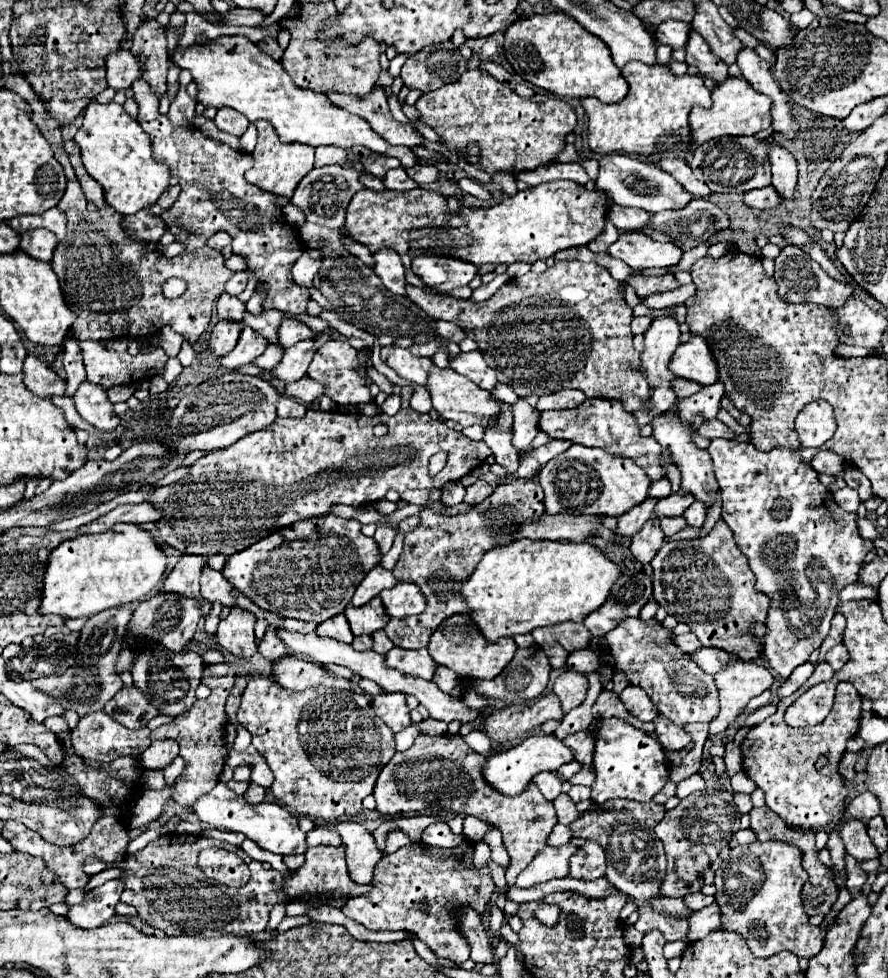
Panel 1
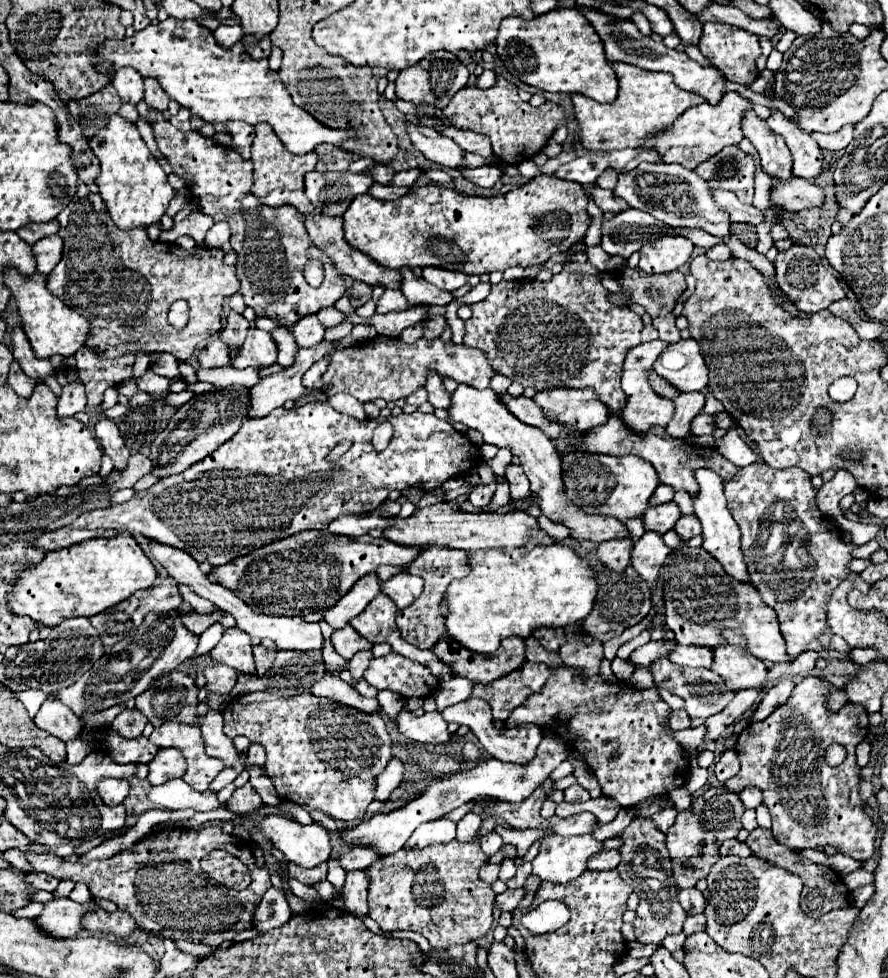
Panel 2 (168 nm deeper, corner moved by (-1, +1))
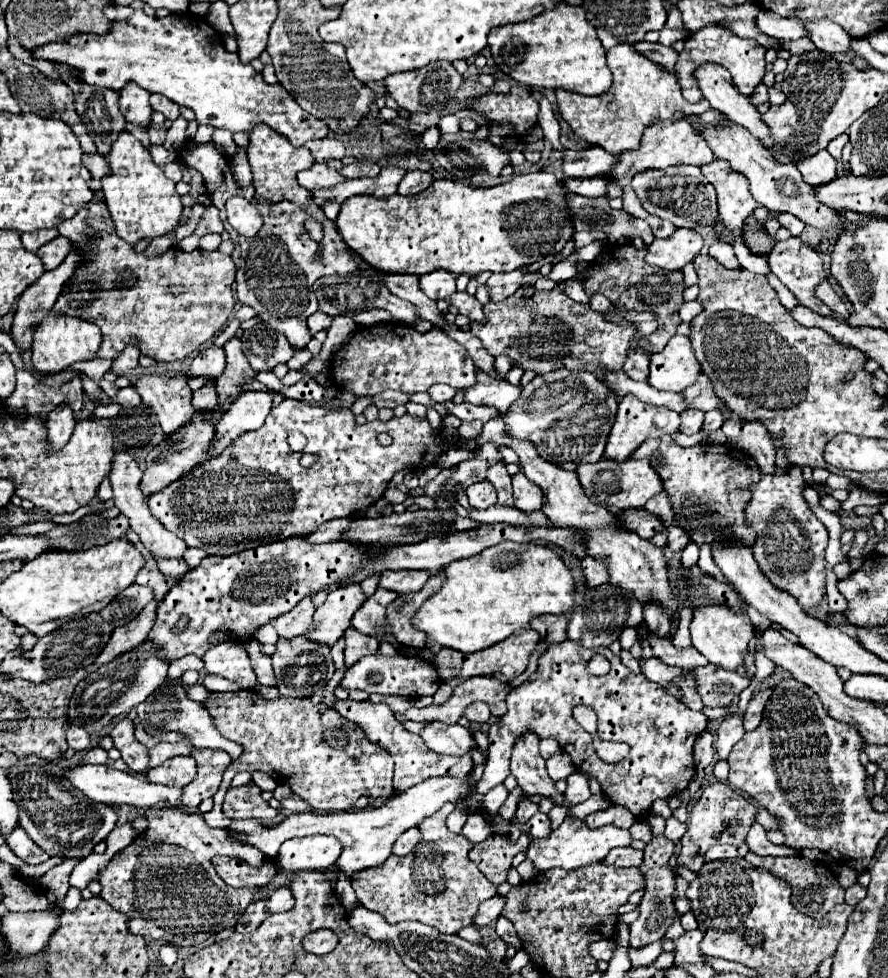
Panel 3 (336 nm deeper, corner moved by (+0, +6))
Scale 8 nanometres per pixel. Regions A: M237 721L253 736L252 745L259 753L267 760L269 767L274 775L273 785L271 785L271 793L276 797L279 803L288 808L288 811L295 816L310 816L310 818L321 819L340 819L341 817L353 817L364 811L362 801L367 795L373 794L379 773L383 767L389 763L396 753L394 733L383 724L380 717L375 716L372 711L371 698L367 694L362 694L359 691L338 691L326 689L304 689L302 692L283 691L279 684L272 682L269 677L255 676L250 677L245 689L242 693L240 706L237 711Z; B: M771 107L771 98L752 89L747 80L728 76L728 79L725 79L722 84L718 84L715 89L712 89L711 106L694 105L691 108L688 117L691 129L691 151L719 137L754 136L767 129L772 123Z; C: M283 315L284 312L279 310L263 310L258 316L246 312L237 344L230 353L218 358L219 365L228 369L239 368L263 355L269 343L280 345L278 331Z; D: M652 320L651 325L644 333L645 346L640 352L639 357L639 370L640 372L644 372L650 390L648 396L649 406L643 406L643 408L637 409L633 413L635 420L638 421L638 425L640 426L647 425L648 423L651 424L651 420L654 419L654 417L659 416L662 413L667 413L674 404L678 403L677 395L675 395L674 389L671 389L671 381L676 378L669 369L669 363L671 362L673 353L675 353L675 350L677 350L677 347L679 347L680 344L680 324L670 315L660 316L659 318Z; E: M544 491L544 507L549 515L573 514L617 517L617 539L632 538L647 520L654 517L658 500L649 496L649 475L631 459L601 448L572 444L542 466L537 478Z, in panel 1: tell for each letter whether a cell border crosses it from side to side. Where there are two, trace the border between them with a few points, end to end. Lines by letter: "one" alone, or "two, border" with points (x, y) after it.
A: one
B: one
C: two, border (244, 325), (247, 324), (253, 328), (268, 343)
D: one
E: two, border (649, 496), (626, 513), (624, 512), (617, 517)

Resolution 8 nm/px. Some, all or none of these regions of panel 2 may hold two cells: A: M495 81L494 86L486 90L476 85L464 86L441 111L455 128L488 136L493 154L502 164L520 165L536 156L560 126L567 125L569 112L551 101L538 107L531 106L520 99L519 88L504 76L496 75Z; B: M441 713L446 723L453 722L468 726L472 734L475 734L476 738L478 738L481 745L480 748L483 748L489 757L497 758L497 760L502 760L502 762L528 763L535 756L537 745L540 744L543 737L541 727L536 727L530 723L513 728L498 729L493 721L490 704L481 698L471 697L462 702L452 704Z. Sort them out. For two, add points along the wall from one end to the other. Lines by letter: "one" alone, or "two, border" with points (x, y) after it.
A: one
B: one

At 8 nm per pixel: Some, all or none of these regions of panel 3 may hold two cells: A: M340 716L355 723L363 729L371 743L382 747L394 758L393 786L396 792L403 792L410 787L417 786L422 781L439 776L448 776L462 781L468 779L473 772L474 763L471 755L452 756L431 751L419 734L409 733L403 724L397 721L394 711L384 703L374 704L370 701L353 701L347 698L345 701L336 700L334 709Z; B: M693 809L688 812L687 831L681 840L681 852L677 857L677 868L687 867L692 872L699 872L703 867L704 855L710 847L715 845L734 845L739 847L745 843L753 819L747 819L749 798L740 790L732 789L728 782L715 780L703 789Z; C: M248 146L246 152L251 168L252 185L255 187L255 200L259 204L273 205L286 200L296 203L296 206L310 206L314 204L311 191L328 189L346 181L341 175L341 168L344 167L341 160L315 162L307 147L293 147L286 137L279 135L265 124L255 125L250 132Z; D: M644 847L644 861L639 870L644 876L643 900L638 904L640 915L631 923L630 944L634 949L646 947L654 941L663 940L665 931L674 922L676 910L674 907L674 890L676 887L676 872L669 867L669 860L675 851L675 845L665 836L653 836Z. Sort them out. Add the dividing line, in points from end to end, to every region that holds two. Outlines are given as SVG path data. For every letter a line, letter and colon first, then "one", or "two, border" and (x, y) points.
A: one
B: one
C: two, border (315, 162), (304, 169), (300, 169), (295, 175), (297, 181), (310, 192)
D: one

